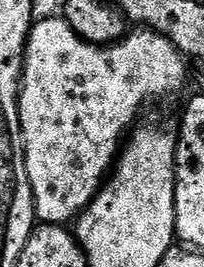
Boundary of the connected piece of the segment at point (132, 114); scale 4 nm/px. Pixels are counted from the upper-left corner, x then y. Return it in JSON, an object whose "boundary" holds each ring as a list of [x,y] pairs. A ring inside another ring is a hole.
{"boundary":[[[61,16],[35,21],[26,39],[18,115],[28,180],[34,193],[34,213],[39,223],[70,224],[77,219],[102,189],[128,131],[139,121],[142,105],[153,98],[180,93],[186,82],[186,66],[188,70],[187,59],[174,47],[172,40],[155,30],[134,28],[111,46],[94,46],[72,32]]]}

